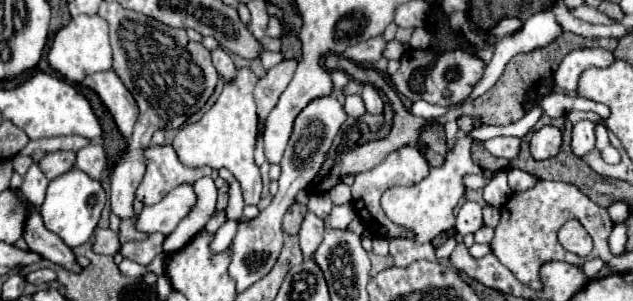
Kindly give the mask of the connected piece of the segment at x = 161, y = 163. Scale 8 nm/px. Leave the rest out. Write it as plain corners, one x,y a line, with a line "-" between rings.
150,146
146,150
146,174
136,190
136,200
142,204
160,202
172,188
180,184
194,184
202,176
210,176
212,168
186,168
172,146

